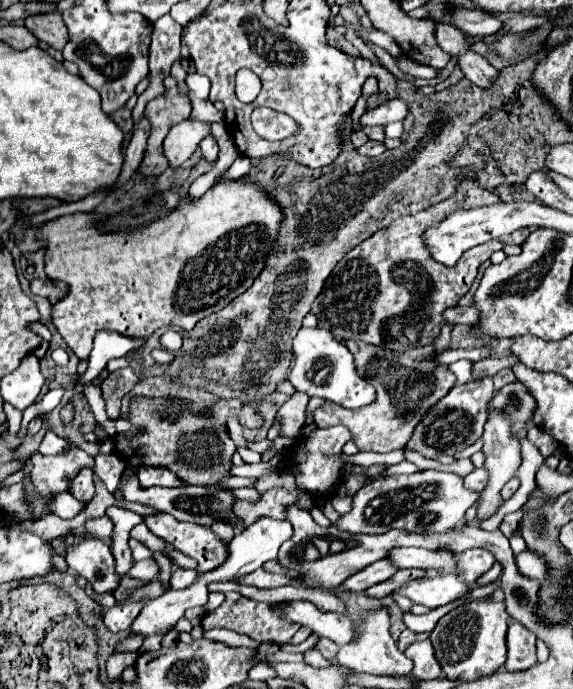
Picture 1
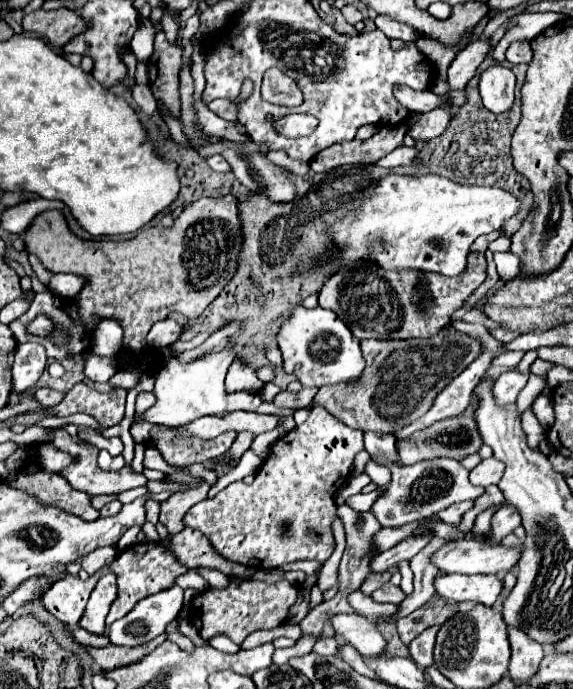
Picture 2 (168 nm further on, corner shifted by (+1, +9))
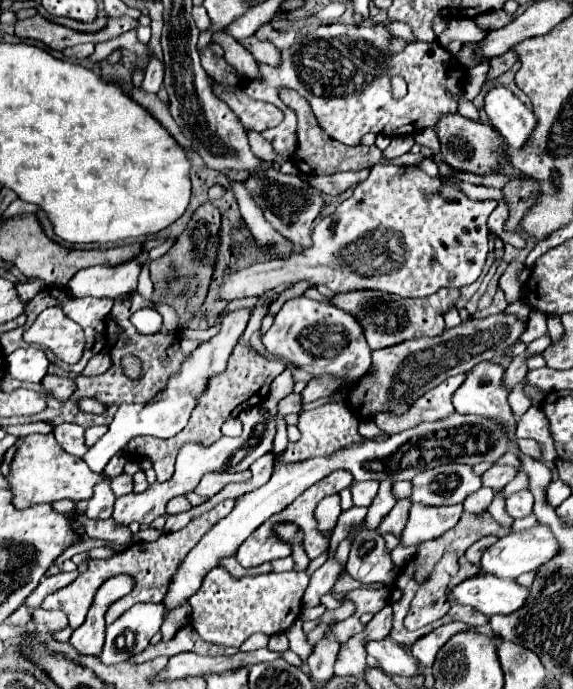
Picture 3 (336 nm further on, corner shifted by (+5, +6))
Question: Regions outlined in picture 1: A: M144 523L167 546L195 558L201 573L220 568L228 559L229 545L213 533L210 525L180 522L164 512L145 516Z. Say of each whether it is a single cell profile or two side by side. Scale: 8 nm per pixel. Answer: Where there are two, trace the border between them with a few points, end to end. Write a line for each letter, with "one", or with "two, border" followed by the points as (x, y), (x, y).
A: one

